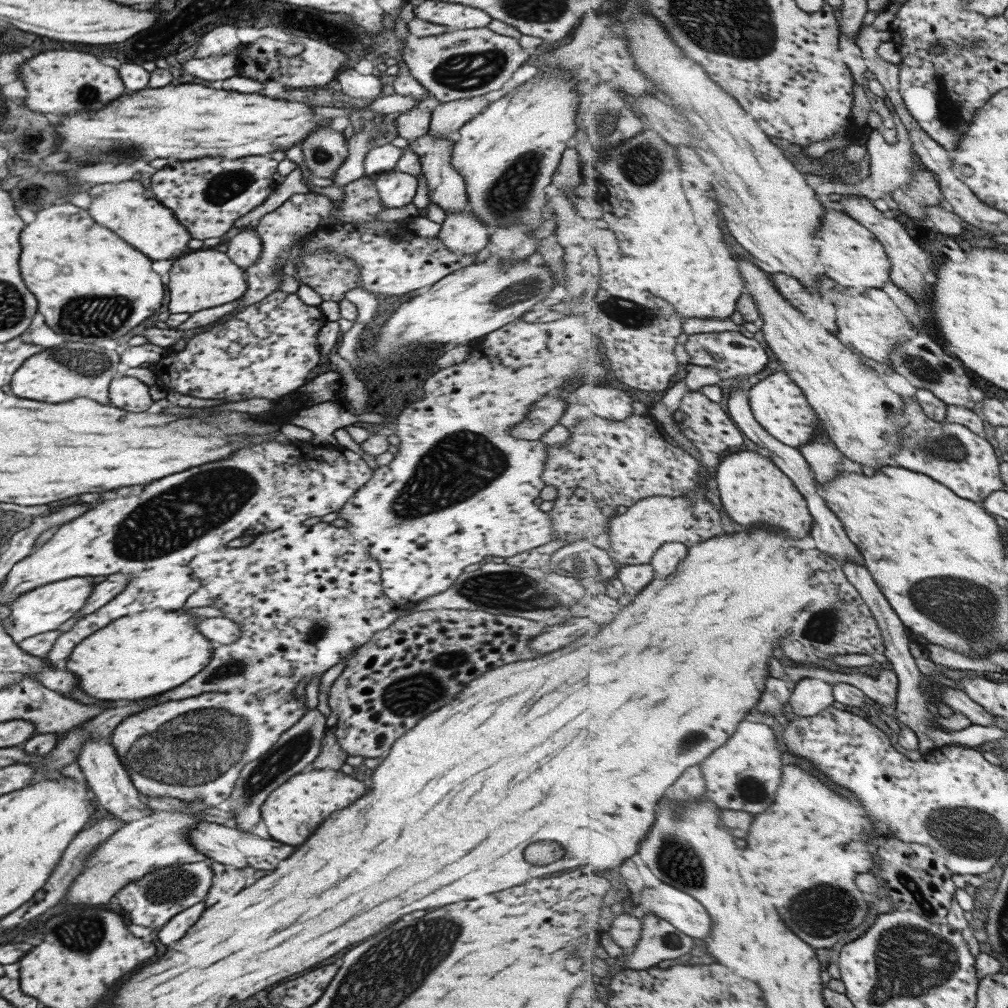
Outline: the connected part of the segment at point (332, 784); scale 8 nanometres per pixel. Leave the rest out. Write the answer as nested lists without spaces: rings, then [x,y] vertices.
[[[312,769],[307,774],[295,774],[277,786],[261,806],[261,820],[273,840],[297,846],[315,830],[315,826],[321,824],[321,820],[327,818],[327,814],[349,806],[363,794],[365,786],[339,769]]]

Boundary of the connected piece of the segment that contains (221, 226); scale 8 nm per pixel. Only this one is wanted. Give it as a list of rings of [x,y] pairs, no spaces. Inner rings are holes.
[[[265,155],[235,159],[206,157],[175,162],[152,174],[150,192],[173,212],[179,222],[183,220],[181,224],[191,238],[217,238],[233,227],[239,216],[259,206],[273,192],[272,174],[276,172],[277,163]]]

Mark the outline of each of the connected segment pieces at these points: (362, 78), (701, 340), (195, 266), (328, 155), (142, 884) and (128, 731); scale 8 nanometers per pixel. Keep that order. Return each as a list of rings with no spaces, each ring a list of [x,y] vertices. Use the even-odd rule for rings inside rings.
[[[356,68],[338,71],[336,86],[341,93],[351,98],[375,98],[382,91],[379,77],[367,74],[362,75]]]
[[[737,330],[691,334],[685,344],[691,354],[691,363],[697,366],[719,366],[721,362],[715,356],[723,352],[723,358],[727,360],[725,364],[733,366],[731,370],[721,366],[721,370],[729,372],[729,376],[720,374],[723,379],[733,378],[735,366],[745,366],[745,374],[757,374],[769,364],[769,354],[761,342],[747,338]]]
[[[197,250],[191,254],[185,254],[183,258],[173,260],[169,268],[169,302],[168,312],[177,314],[192,312],[219,306],[220,304],[235,301],[246,291],[245,272],[236,264],[233,264],[223,252],[217,250]]]
[[[327,120],[327,124],[319,126],[315,134],[305,137],[299,144],[303,150],[305,166],[311,178],[333,178],[335,169],[347,158],[346,140],[341,132],[335,132]]]
[[[203,861],[164,866],[123,885],[114,897],[117,904],[129,914],[127,918],[131,924],[161,928],[172,916],[205,898],[212,876],[210,868]]]
[[[265,687],[255,692],[238,693],[210,692],[181,700],[157,704],[139,714],[125,718],[109,736],[116,758],[127,771],[131,784],[146,797],[178,798],[181,802],[201,801],[203,806],[224,806],[239,771],[252,760],[259,758],[280,737],[280,734],[295,724],[306,708],[304,696],[293,697],[291,691],[279,694]]]

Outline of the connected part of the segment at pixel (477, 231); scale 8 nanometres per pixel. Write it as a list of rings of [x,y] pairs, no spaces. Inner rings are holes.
[[[465,199],[460,211],[448,212],[440,224],[436,237],[455,254],[475,256],[488,242],[491,229],[472,213],[471,207]]]

